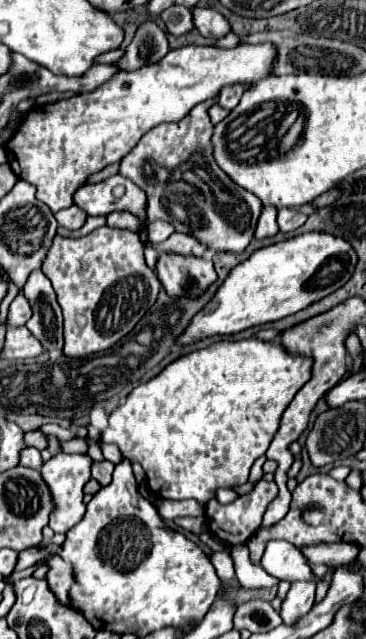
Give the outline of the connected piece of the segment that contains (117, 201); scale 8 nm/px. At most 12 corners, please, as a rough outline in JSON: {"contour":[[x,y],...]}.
{"contour":[[114,175],[82,185],[74,203],[88,215],[122,209],[144,219],[146,195]]}

